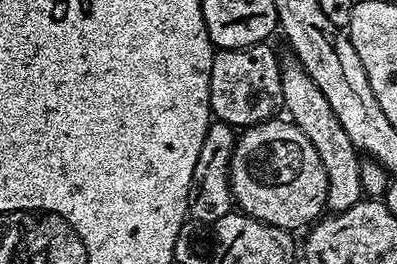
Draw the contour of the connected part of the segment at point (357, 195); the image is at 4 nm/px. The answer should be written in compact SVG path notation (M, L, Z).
M287 55L280 60L279 70L283 92L282 108L285 113L287 109L286 116L291 124L296 125L303 132L305 139L309 139L309 143L313 143L313 151L317 151L317 159L321 159L321 167L325 167L326 208L331 213L349 211L349 207L353 207L365 197L361 183L361 171L364 166L361 154L356 149L353 139L345 135L345 127L341 127L341 119L337 119L333 107L329 107L329 99L321 95L321 87L313 83L313 79L305 71L303 64L293 55Z

